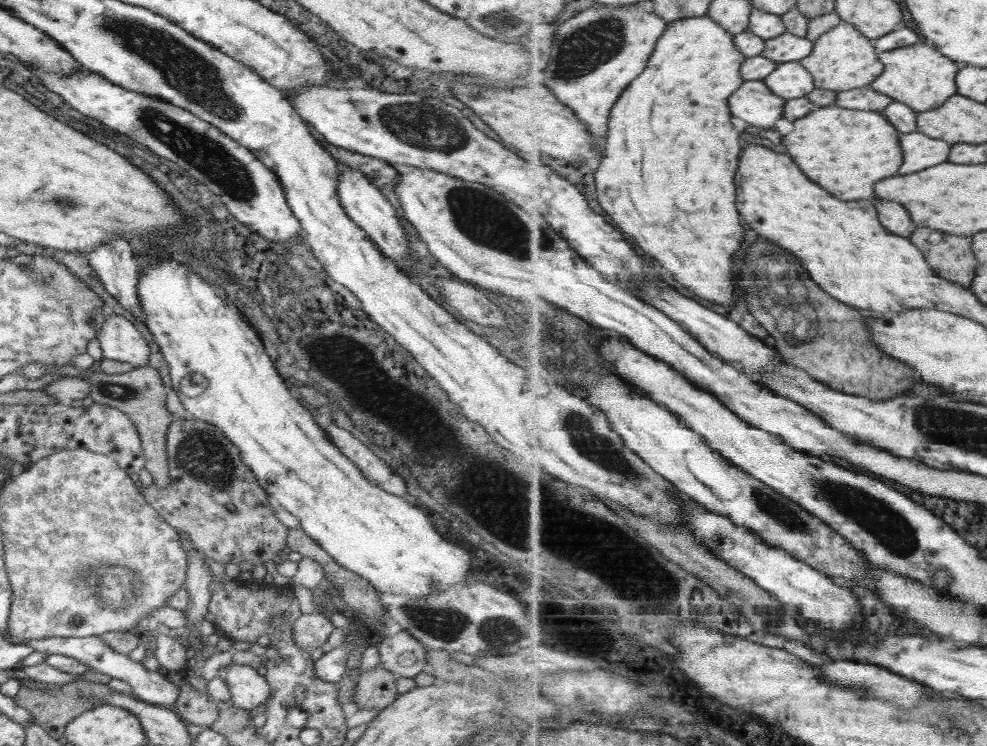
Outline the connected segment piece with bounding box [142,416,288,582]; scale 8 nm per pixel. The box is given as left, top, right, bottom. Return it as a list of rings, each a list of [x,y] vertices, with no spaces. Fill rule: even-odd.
[[[189,416],[184,419],[173,419],[166,436],[170,483],[164,489],[151,486],[142,490],[144,499],[158,511],[162,520],[170,523],[178,531],[186,532],[193,547],[205,557],[224,564],[239,565],[240,562],[252,562],[254,580],[256,582],[266,581],[269,576],[264,562],[279,561],[280,552],[287,547],[288,527],[282,524],[276,517],[276,513],[272,511],[270,504],[272,499],[260,487],[256,475],[250,467],[242,463],[240,449],[214,424]]]

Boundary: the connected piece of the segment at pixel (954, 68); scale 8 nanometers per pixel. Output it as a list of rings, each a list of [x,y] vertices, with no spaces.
[[[918,43],[914,46],[879,53],[880,60],[888,64],[888,72],[872,84],[878,92],[884,92],[900,102],[910,105],[920,113],[940,108],[953,96],[959,93],[957,79],[962,66],[958,66],[952,58],[944,56],[938,48]]]

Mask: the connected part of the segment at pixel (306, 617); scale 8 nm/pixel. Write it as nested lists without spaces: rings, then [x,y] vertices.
[[[323,612],[303,614],[292,626],[294,644],[310,655],[328,640],[334,628]]]

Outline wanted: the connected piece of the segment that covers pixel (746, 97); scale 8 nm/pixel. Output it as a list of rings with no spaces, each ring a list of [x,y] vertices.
[[[746,81],[743,87],[736,92],[736,96],[732,96],[732,112],[750,125],[774,129],[776,122],[780,118],[784,118],[788,101],[788,99],[772,91],[766,81]]]

